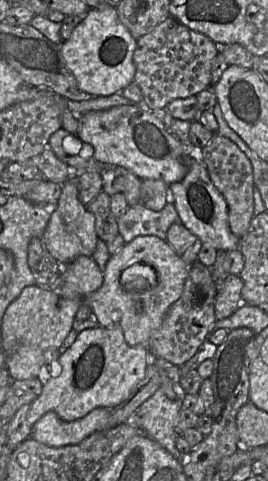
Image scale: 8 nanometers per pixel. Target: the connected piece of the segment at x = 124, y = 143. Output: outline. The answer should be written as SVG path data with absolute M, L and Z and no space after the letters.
M122 105L104 111L89 111L79 118L79 128L76 136L93 148L93 157L104 164L123 167L144 179L162 180L166 185L181 181L188 173L191 161L202 162L201 148L181 142L171 132L167 131L163 123L157 119L147 107L138 105Z

